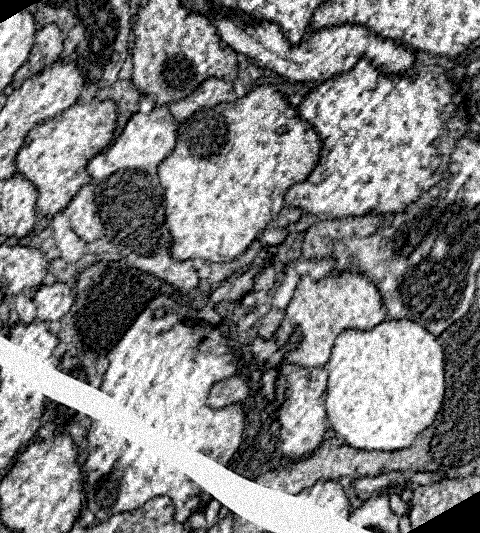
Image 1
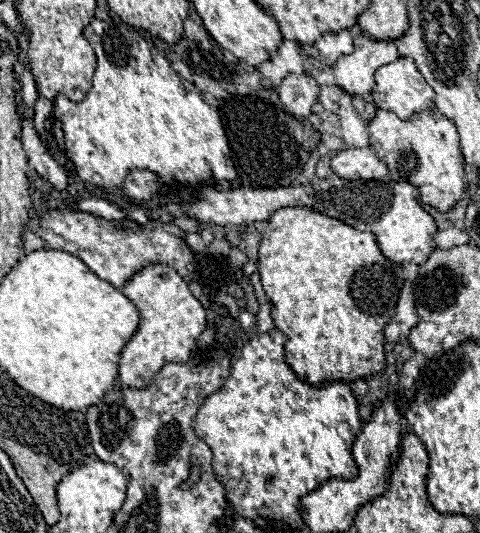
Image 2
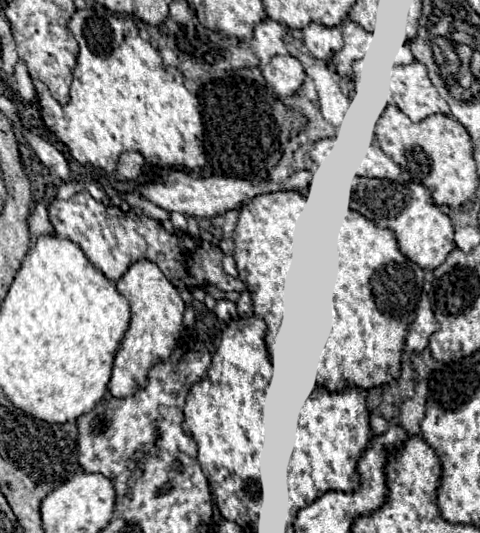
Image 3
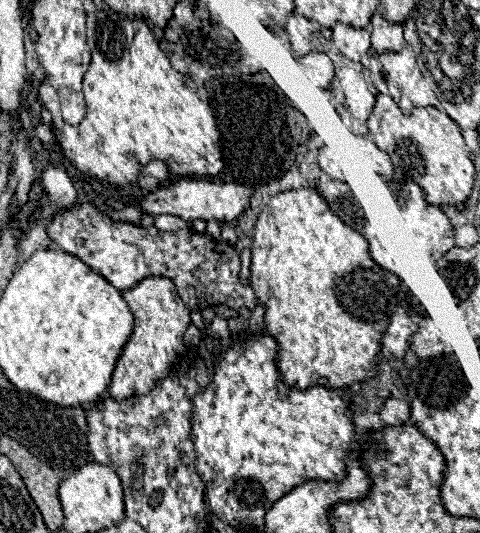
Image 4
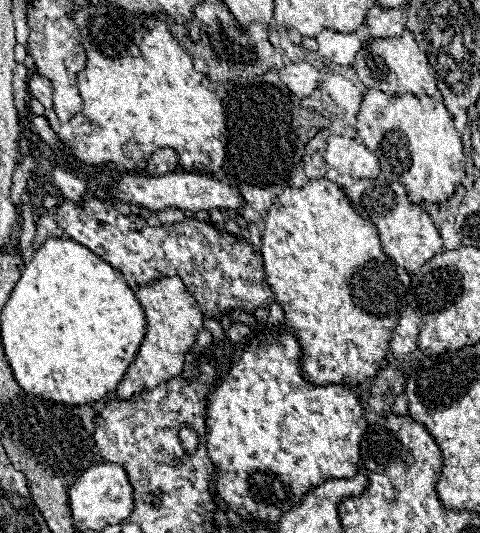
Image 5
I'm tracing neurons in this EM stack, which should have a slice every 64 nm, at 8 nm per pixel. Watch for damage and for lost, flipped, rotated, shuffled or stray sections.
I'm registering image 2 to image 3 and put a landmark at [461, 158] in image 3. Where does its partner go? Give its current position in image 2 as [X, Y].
[448, 152]

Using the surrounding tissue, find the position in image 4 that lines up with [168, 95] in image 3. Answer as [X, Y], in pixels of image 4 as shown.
[180, 103]

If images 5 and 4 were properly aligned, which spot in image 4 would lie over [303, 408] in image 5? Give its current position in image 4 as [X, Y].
[285, 408]

